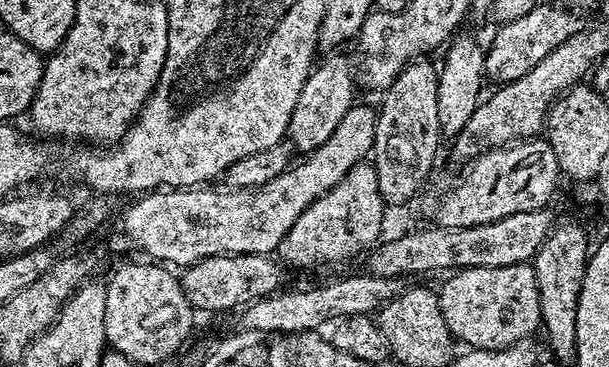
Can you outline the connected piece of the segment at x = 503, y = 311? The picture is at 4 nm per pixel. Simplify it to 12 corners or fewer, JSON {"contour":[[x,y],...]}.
{"contour":[[531,264],[474,267],[438,289],[457,342],[509,349],[541,328]]}

